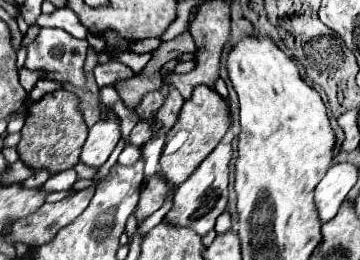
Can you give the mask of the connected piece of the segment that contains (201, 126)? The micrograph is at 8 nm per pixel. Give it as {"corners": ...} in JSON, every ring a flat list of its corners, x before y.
{"corners":[[198,86,194,90,192,98,184,102,176,124,166,134,166,143,162,156,160,156,160,172,158,174,168,184,180,186,182,182,186,182,192,176,192,172,216,148,216,144,220,144,220,140,222,140,222,136,226,134,228,128,230,128,228,104,220,98,218,92,214,92,214,90,206,88,206,86]]}

